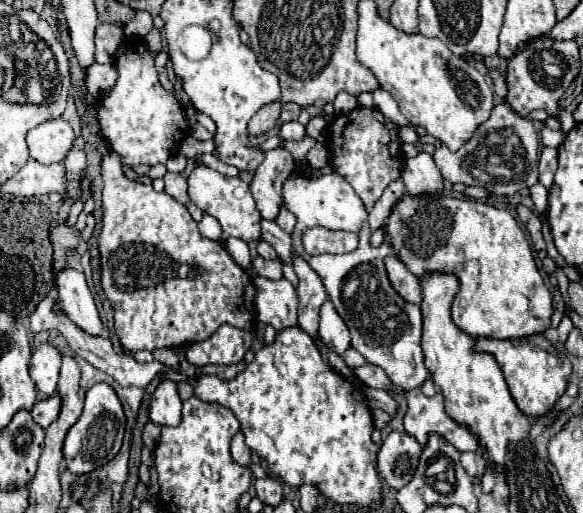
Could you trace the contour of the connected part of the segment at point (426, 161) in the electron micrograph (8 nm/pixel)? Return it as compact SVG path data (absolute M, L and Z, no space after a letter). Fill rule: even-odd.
M418 153L418 157L406 159L402 179L408 195L438 195L444 191L444 177L428 153Z

